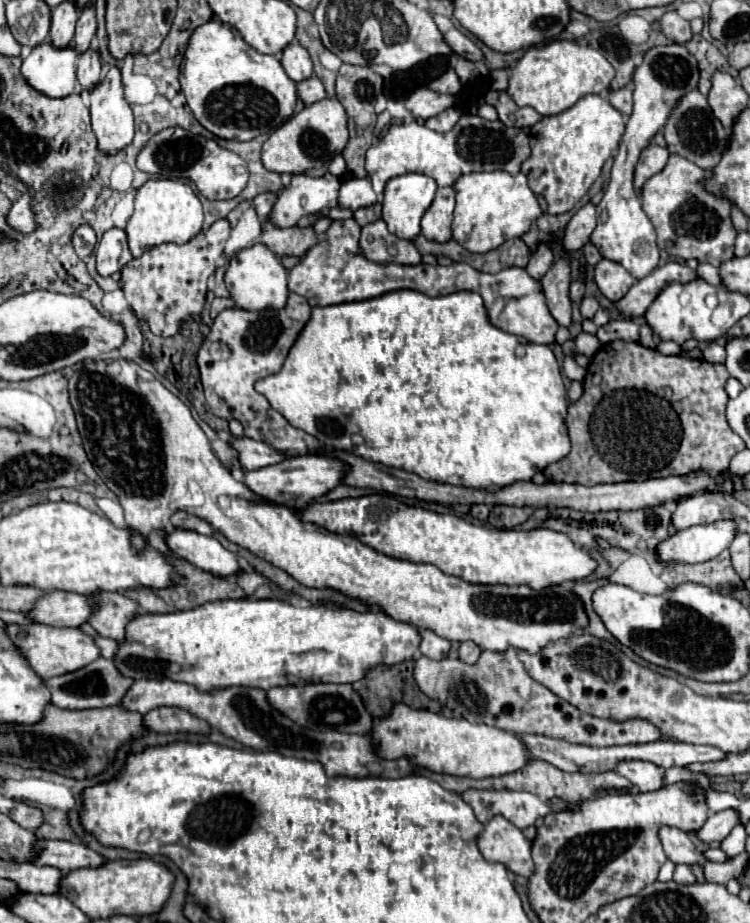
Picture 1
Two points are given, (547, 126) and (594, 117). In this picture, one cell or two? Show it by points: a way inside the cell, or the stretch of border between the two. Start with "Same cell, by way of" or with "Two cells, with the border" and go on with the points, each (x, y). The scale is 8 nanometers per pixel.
Same cell, by way of (560, 135), (586, 116)

